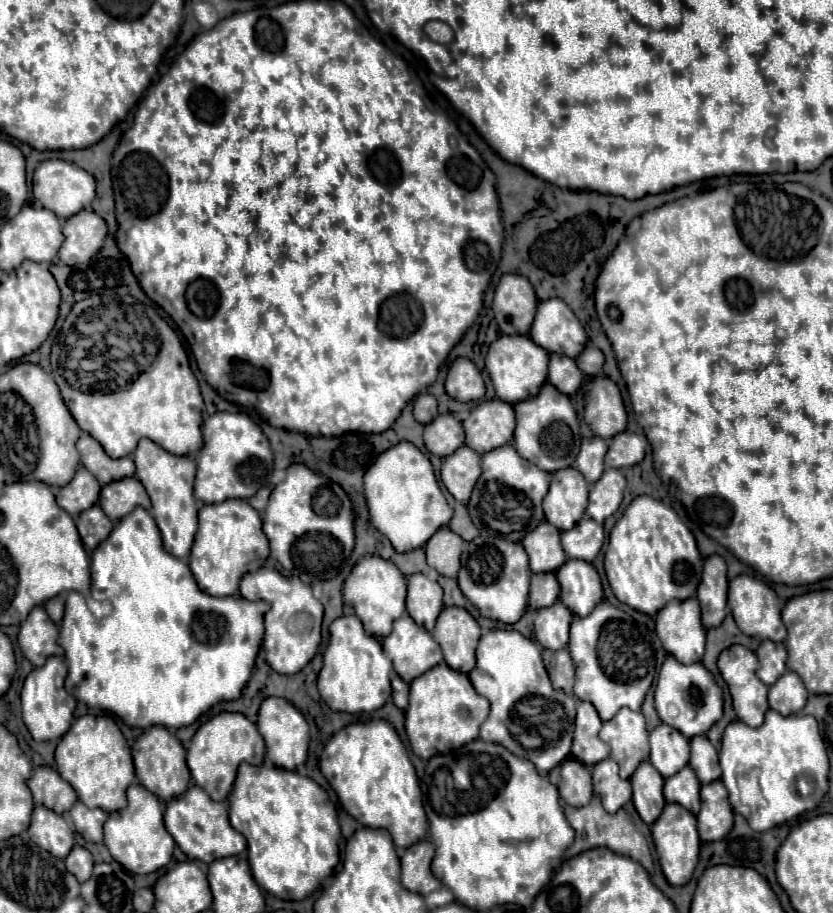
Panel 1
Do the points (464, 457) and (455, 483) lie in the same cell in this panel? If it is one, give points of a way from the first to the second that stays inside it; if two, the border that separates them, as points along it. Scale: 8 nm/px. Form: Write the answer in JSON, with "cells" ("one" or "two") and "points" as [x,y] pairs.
{"cells":"one","points":[[447,470]]}

